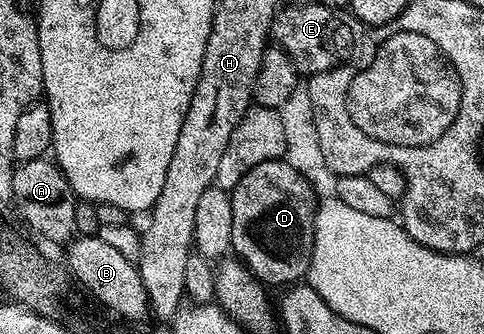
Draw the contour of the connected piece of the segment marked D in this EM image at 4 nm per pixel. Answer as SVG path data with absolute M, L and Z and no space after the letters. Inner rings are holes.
M280 158L277 160L270 160L269 162L261 162L261 166L253 166L253 170L249 170L249 174L245 174L241 178L241 182L237 182L237 186L230 189L229 195L231 198L231 205L233 206L233 238L231 239L231 246L236 253L238 251L240 252L238 255L245 261L247 267L267 286L272 286L271 284L283 284L282 286L287 286L292 282L302 281L307 275L307 267L311 264L311 255L313 254L313 246L315 245L317 193L311 183L309 183L297 169L294 169L286 159Z

